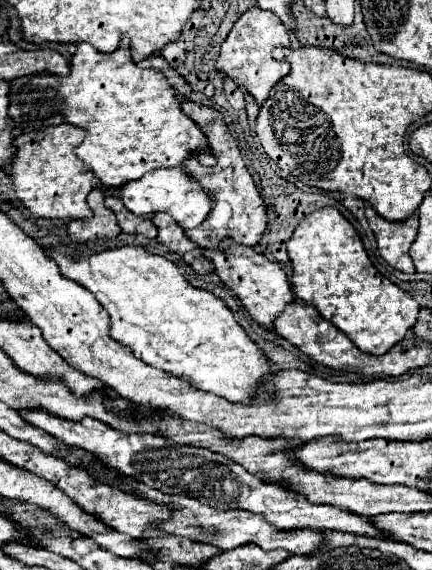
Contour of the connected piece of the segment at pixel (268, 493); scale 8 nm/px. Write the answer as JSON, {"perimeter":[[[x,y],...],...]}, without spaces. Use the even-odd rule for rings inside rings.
{"perimeter":[[[20,411],[22,419],[34,427],[44,429],[46,433],[62,439],[70,447],[82,447],[92,455],[98,455],[100,463],[110,469],[116,469],[122,475],[132,475],[134,479],[164,491],[168,495],[190,495],[204,505],[216,509],[244,509],[250,513],[258,513],[268,523],[274,523],[278,529],[316,529],[316,531],[342,531],[366,537],[384,537],[370,519],[354,515],[346,509],[330,507],[330,505],[314,505],[308,503],[302,495],[288,491],[274,483],[262,483],[244,471],[242,465],[230,461],[224,455],[212,453],[202,447],[182,447],[166,441],[158,435],[142,435],[142,433],[120,433],[96,419],[82,419],[80,423],[70,423],[46,411]]]}

